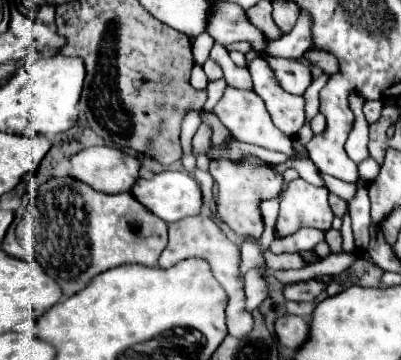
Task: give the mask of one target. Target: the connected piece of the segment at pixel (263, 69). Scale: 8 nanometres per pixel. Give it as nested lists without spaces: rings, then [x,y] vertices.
[[[254,58],[250,62],[250,74],[254,82],[254,92],[266,102],[266,108],[276,128],[288,138],[294,138],[306,122],[304,98],[286,94],[278,86],[278,80],[274,80],[274,74],[270,74],[270,66],[266,66],[262,58]]]

